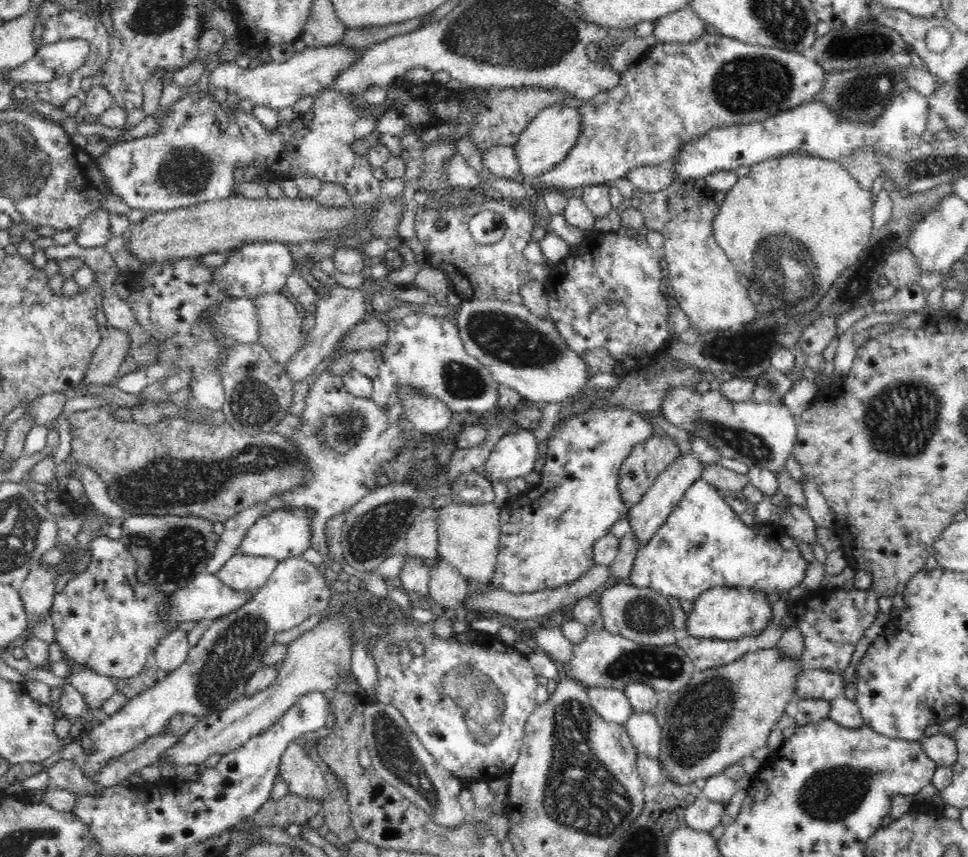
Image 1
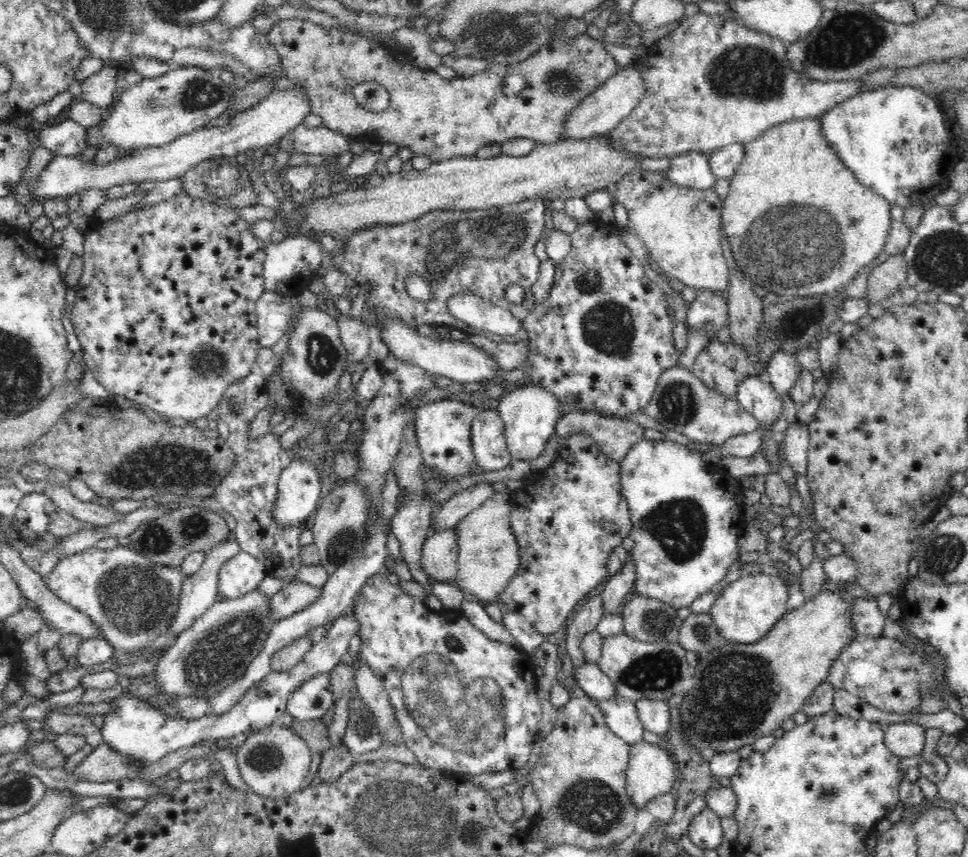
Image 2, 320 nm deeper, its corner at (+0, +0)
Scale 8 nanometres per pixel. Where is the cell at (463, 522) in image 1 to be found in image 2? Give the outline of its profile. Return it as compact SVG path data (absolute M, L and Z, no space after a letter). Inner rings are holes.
M494 493L457 525L459 556L457 575L453 582L462 590L478 596L484 604L497 601L498 595L508 586L520 566L520 553L511 528L510 495Z

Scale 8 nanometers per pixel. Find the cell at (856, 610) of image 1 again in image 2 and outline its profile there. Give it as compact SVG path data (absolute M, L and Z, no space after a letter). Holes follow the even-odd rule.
M875 597L850 598L852 605L852 625L854 625L853 639L864 639L866 637L879 637L884 630L884 619L886 614L878 609Z

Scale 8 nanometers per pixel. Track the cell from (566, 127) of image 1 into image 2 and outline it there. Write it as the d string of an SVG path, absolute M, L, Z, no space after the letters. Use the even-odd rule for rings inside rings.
M618 67L614 76L606 79L578 108L566 118L562 126L562 138L585 139L599 137L610 133L638 106L646 92L646 83L642 77L642 68Z

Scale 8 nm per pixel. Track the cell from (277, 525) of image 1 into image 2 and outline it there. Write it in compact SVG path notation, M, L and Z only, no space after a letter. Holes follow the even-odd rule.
M294 457L279 474L274 517L283 526L302 524L320 503L321 468Z

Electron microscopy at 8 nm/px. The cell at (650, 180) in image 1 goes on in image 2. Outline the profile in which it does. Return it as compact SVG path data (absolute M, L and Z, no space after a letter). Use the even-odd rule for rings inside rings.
M690 151L674 157L666 169L666 175L672 183L698 190L713 188L716 180L710 171L709 154L702 151Z

